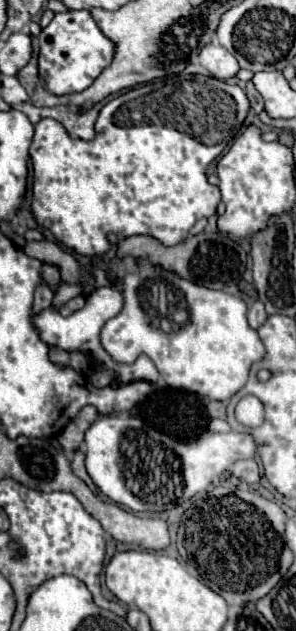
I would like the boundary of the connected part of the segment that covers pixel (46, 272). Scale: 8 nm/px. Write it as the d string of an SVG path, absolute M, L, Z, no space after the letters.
M43 264L43 280L47 282L47 286L49 286L51 290L55 290L55 288L59 286L59 282L61 282L61 278L59 278L59 270L57 270L55 266L47 266L47 264Z

